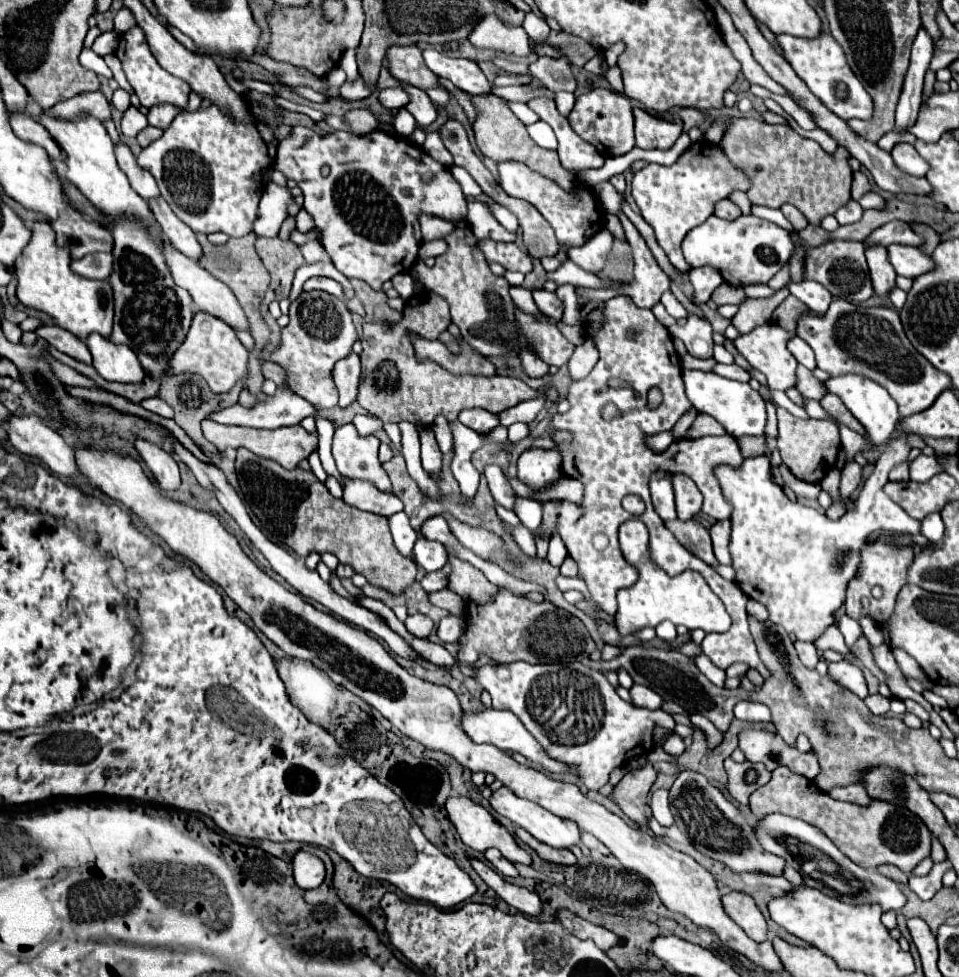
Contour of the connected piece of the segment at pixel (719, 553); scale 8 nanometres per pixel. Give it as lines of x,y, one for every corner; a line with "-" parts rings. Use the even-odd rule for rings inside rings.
725,519
725,521
717,521
713,527
711,527
711,539
713,539
713,553
717,557
719,563
723,565
729,565
731,563
731,555
729,555
729,535
731,535
731,521

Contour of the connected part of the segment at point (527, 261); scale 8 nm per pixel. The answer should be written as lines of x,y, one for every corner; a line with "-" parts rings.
487,239
487,241
479,241
479,245
487,261
497,261
509,271
529,273
533,269
531,255
515,243
495,243

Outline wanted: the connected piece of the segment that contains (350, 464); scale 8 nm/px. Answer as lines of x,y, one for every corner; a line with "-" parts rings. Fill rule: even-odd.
341,425
333,437
333,457
337,469
347,479
373,483
383,493
393,493
391,481
377,457
379,439
375,435
361,437
355,425

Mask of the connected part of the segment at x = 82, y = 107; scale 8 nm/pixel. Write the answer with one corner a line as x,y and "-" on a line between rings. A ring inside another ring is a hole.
101,91
79,93
79,95
75,95
67,101
61,101
49,109
51,115
57,115
61,119
75,119
75,115
79,115
83,111
97,117
99,121
107,121
111,115
109,113
109,101
105,99
105,95

